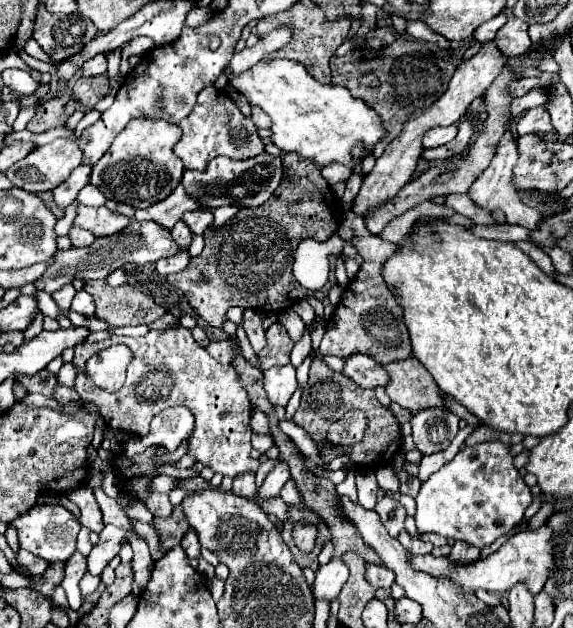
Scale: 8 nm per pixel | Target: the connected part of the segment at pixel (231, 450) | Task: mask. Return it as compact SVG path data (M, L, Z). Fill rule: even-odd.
M171 327L163 331L149 331L143 337L109 337L99 343L83 343L75 347L73 367L77 371L75 391L83 401L99 407L105 423L113 431L131 431L135 435L147 435L151 419L167 407L185 405L195 415L195 433L191 437L191 455L205 467L215 469L221 475L237 477L245 471L257 471L259 461L251 459L251 405L247 391L241 387L239 377L231 365L217 363L185 327ZM123 343L133 351L131 365L127 369L125 385L109 393L99 389L85 375L87 359L111 345Z

